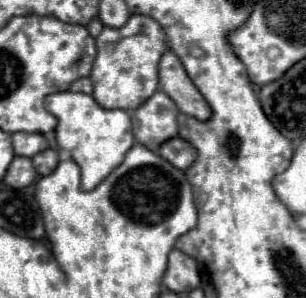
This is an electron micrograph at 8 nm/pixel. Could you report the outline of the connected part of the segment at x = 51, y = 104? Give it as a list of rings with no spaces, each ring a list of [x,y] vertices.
[[[56,92],[46,98],[46,110],[56,116],[56,142],[66,150],[82,170],[82,190],[96,188],[120,162],[122,156],[134,146],[132,120],[126,110],[106,110],[88,94],[82,92]]]

